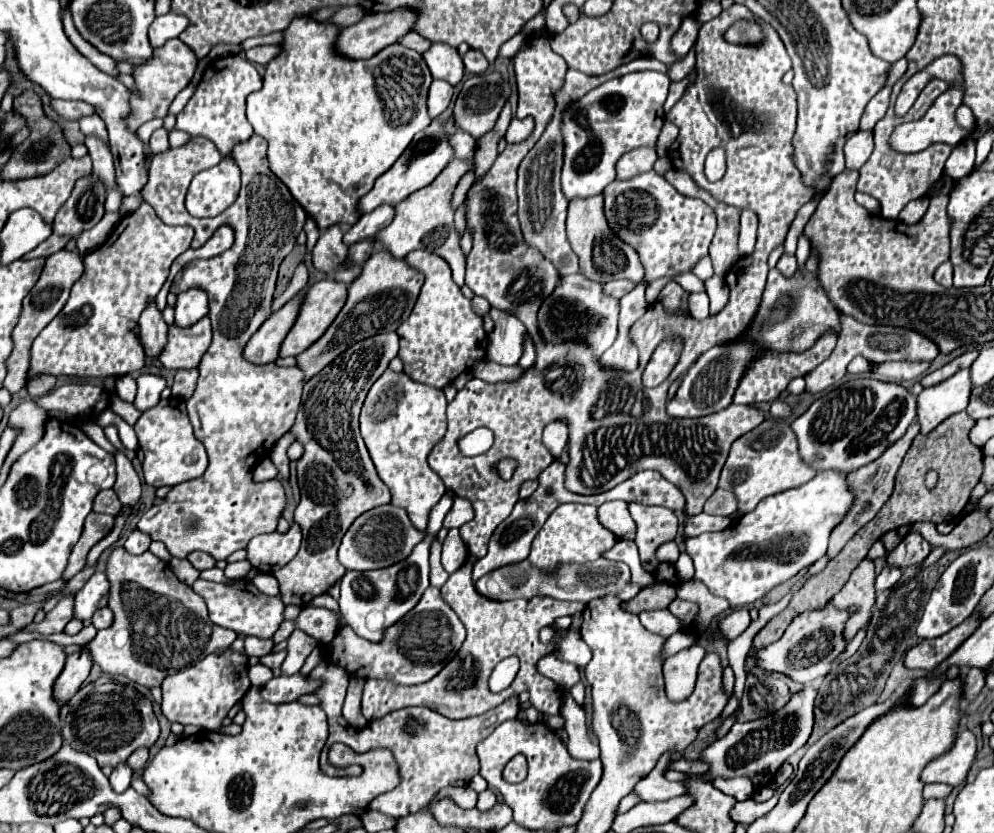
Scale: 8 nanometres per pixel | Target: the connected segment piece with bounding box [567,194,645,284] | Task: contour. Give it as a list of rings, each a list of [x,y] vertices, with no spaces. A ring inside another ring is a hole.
[[[603,194],[573,200],[569,204],[567,236],[569,236],[573,252],[579,256],[581,272],[587,278],[593,278],[595,282],[601,282],[601,284],[619,280],[619,278],[633,280],[635,284],[645,282],[645,270],[639,262],[639,254],[629,244],[625,244],[621,238],[615,238],[615,234],[609,230],[607,218],[603,214]]]

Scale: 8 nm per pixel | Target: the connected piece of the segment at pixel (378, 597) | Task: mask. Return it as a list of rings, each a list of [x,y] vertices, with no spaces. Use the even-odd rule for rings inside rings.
[[[443,494],[443,498],[433,506],[433,512],[429,512],[429,524],[427,534],[421,544],[415,546],[413,554],[399,564],[393,564],[383,570],[371,570],[371,572],[347,572],[341,582],[341,596],[339,596],[339,608],[345,622],[357,632],[361,638],[367,638],[371,642],[381,642],[383,634],[389,626],[399,622],[415,604],[419,602],[421,594],[429,586],[429,546],[433,536],[441,530],[445,514],[451,510],[453,498]]]

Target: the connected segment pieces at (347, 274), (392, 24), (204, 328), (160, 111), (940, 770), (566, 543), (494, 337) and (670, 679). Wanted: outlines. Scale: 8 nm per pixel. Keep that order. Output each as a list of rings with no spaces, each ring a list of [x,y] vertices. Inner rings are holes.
[[[331,226],[321,232],[315,248],[313,248],[313,266],[335,280],[351,284],[357,274],[361,274],[361,266],[347,264],[349,248],[343,244],[343,234],[339,226]]]
[[[401,8],[385,14],[365,14],[361,22],[343,28],[337,34],[335,50],[345,58],[371,58],[385,46],[395,44],[401,34],[413,28],[417,14],[409,8]]]
[[[205,316],[197,326],[181,330],[179,326],[169,326],[169,342],[165,354],[161,354],[161,364],[171,370],[191,370],[197,368],[203,354],[211,344],[211,322]]]
[[[179,38],[169,40],[161,50],[153,52],[153,58],[147,64],[137,66],[133,78],[135,78],[139,96],[135,94],[131,96],[133,114],[127,118],[129,128],[137,130],[141,124],[145,124],[151,118],[165,118],[175,96],[191,82],[195,68],[197,68],[197,58],[193,58],[193,52],[189,50],[189,46],[185,46]]]
[[[959,730],[953,746],[925,766],[925,770],[921,772],[921,782],[959,786],[967,778],[973,760],[975,760],[975,736],[969,730]]]
[[[565,504],[559,506],[551,518],[543,524],[543,530],[537,534],[529,561],[538,568],[551,572],[557,564],[563,562],[576,562],[577,560],[597,560],[601,558],[601,552],[611,548],[617,542],[617,538],[599,524],[597,520],[597,508],[585,506],[585,504]]]
[[[502,312],[495,330],[489,334],[487,354],[497,364],[517,364],[523,356],[523,344],[527,336],[527,328],[513,314]]]
[[[699,646],[685,648],[665,660],[665,692],[673,702],[685,700],[693,692],[697,680],[697,666],[701,662],[701,654],[697,650]]]

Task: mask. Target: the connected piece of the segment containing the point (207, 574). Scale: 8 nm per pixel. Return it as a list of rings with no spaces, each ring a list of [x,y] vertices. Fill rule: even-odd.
[[[219,568],[203,570],[203,572],[201,572],[201,578],[205,578],[205,580],[215,580],[215,582],[227,582],[227,584],[231,584],[231,582],[239,582],[239,580],[229,580],[229,578],[223,574],[223,570],[219,570]]]

